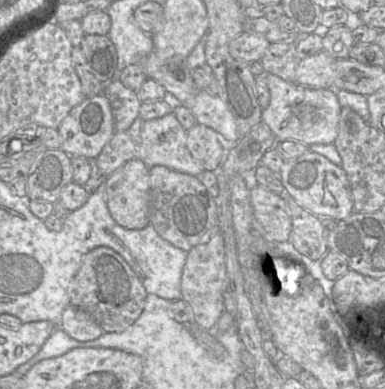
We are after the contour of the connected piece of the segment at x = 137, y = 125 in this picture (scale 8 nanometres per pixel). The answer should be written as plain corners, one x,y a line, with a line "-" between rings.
170,112
163,117
143,121
138,116
128,133
132,139
141,146
141,160
151,168
156,165
162,165
169,169
182,173
198,176
204,171
202,165
191,155
187,148
187,131
177,120
175,114

